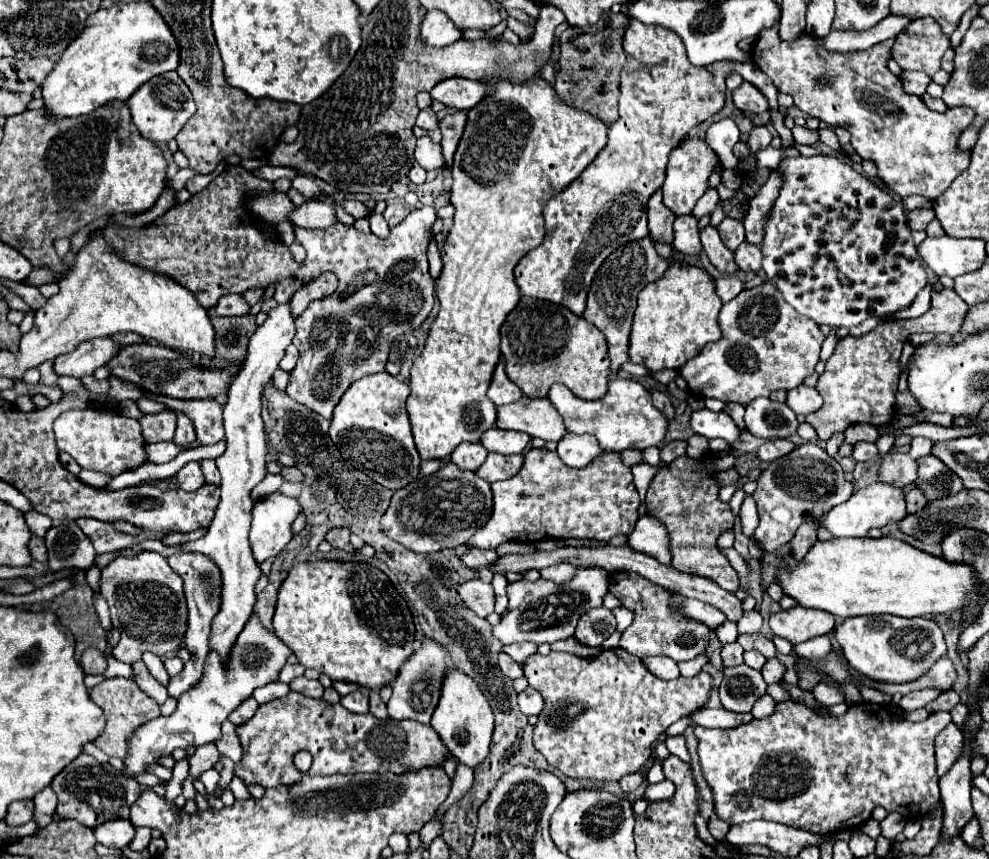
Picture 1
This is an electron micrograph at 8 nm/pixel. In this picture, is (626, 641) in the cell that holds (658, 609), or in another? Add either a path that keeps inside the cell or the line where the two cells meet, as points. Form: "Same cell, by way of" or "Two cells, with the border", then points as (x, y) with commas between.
Same cell, by way of (626, 639)

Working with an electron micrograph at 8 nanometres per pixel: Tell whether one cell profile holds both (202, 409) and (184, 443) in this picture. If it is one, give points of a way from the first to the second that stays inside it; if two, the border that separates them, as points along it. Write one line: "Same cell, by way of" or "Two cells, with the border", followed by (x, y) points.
Two cells, with the border (175, 412), (181, 412), (182, 414), (185, 414), (192, 421), (196, 433), (196, 441)

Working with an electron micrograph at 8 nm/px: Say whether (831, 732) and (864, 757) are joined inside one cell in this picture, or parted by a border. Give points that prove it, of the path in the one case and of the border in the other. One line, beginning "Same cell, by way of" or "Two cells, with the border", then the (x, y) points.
Same cell, by way of (845, 735)

